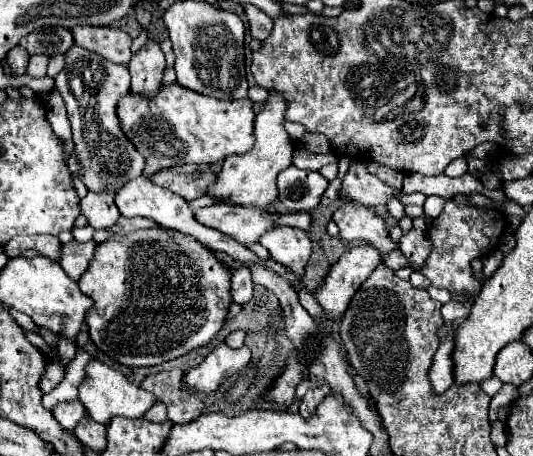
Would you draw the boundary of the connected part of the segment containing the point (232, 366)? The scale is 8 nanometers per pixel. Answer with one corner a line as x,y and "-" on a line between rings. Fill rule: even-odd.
219,343
201,365
185,373
185,383
197,391
211,395
225,377
239,373
251,359
251,349
229,349
227,343

